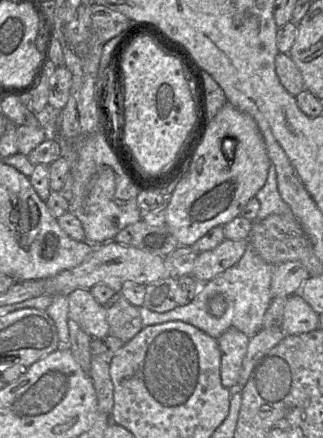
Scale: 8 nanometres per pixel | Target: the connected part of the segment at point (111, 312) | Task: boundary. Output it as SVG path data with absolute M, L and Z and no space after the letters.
M115 293L103 306L109 325L109 336L127 343L144 327L138 308L120 293Z

